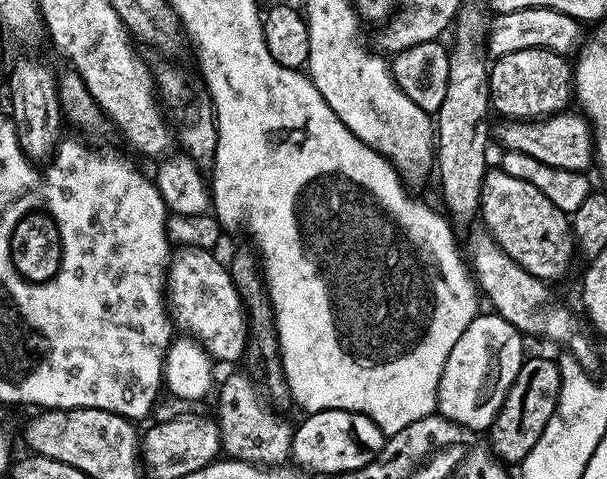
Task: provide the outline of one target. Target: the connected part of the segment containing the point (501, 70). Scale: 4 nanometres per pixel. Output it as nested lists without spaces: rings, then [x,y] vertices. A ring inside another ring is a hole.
[[[533,47],[519,51],[507,50],[506,54],[497,56],[490,67],[490,98],[495,112],[500,111],[515,119],[545,119],[547,115],[555,115],[558,111],[565,111],[571,106],[575,98],[574,72],[572,63],[567,56],[558,55],[546,47]]]

